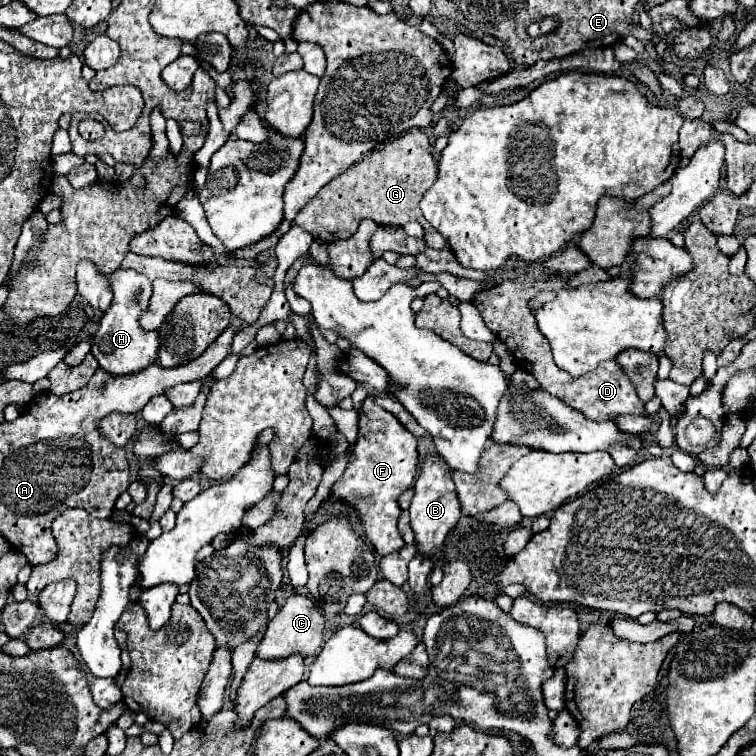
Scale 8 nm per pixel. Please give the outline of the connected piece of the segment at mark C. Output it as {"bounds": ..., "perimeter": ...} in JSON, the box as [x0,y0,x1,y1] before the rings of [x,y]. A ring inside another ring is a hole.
{"bounds":[256,593,326,659],"perimeter":[[[292,593],[282,605],[280,613],[270,621],[264,639],[256,649],[256,655],[260,659],[282,659],[292,653],[302,653],[304,657],[310,657],[318,653],[318,649],[322,647],[324,627],[326,627],[326,617],[322,615],[320,607],[314,605],[314,599],[302,593]]]}

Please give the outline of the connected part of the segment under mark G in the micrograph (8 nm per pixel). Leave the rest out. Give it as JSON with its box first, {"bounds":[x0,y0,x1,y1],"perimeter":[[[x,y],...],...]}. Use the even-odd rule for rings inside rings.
{"bounds":[293,129,446,249],"perimeter":[[[410,129],[392,143],[380,145],[370,151],[364,161],[354,165],[338,179],[332,179],[310,199],[306,207],[302,207],[293,222],[314,235],[314,239],[320,239],[322,243],[332,243],[350,237],[358,229],[362,219],[372,219],[378,225],[394,227],[402,227],[408,221],[418,221],[424,227],[426,243],[434,249],[444,249],[446,239],[430,223],[426,223],[418,207],[424,193],[434,185],[436,175],[438,161],[432,155],[428,135],[420,129]]]}

